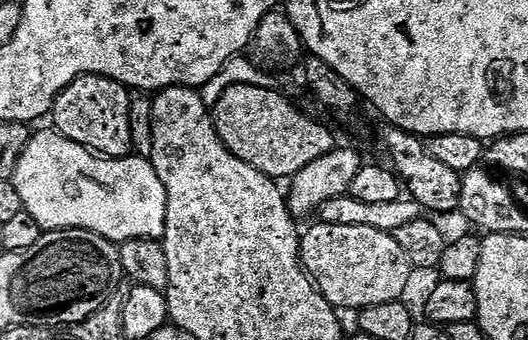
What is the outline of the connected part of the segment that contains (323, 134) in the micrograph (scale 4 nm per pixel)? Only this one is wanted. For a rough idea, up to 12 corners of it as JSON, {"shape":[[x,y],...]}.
{"shape":[[239,84],[211,108],[239,160],[291,180],[333,134],[268,85]]}

